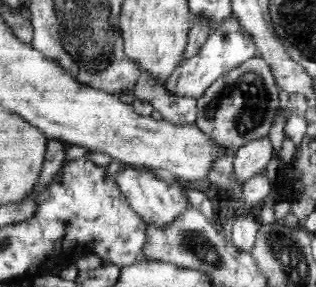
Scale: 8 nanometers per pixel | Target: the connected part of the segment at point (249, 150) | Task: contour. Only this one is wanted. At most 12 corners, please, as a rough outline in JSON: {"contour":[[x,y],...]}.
{"contour":[[267,137],[237,151],[235,182],[243,185],[272,159]]}

